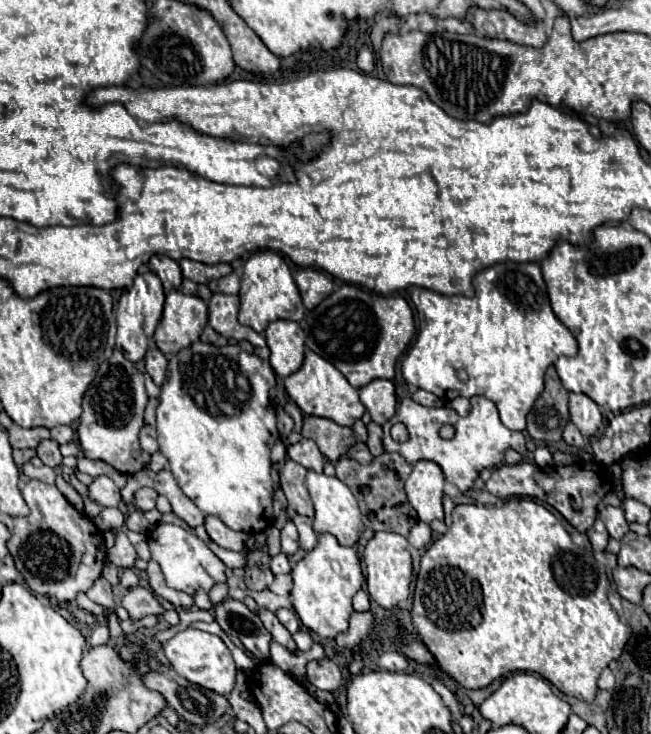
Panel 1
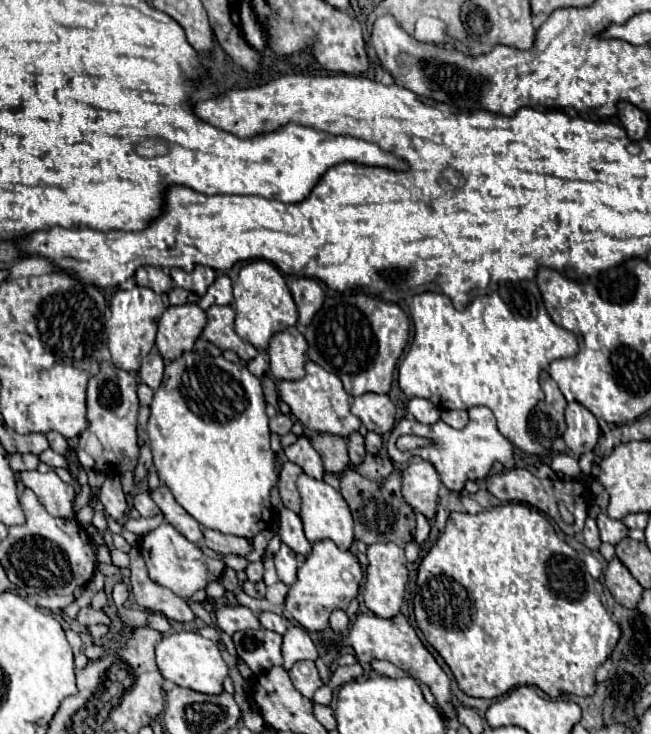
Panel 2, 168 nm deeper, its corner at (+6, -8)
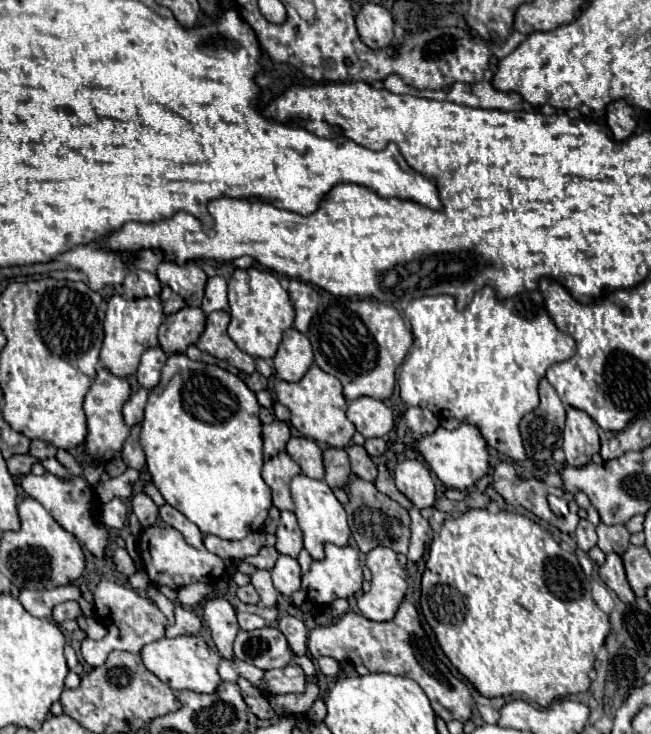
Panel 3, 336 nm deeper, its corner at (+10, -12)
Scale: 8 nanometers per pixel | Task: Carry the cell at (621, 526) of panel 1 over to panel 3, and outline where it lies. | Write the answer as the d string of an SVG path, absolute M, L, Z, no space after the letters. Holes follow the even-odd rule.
M599 524L597 526L597 536L599 536L599 542L597 546L609 554L609 552L615 552L615 554L623 554L627 548L629 548L629 530L623 526L623 524L613 524L613 526L607 526L607 524Z

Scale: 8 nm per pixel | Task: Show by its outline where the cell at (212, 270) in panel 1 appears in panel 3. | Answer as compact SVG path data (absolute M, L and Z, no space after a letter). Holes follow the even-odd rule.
M163 260L157 266L155 274L161 280L161 284L177 292L187 302L187 306L201 306L207 274L195 262L177 264L177 262Z

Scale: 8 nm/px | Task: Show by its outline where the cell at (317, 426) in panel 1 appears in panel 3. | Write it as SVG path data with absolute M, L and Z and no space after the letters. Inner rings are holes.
M327 448L323 452L325 458L325 482L331 488L345 488L351 468L349 468L349 456L343 448Z

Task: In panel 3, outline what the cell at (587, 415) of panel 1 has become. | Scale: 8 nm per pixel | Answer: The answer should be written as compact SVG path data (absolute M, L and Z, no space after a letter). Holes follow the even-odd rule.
M565 406L567 424L563 432L563 452L569 466L585 466L593 454L599 452L599 434L597 424L589 418L589 414Z

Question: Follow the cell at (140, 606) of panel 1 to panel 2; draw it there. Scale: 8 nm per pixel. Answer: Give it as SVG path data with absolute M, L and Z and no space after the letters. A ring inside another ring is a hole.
M83 608L77 616L77 622L83 626L91 626L91 624L105 624L111 626L111 618L103 612L103 610L93 610L93 608Z

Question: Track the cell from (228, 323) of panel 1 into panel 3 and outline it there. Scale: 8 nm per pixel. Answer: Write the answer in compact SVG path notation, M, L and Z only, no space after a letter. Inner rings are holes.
M223 310L211 312L207 316L205 332L201 334L201 338L197 340L195 346L201 352L211 354L213 358L231 362L237 370L241 370L245 374L253 374L255 372L255 358L241 352L235 346L235 342L227 336L227 326L229 326L229 314L227 312L223 312Z

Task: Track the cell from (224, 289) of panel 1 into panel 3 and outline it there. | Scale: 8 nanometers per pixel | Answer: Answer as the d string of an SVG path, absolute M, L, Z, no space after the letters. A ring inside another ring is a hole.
M211 276L205 284L205 298L203 298L203 312L215 310L229 310L227 304L227 280L223 276Z

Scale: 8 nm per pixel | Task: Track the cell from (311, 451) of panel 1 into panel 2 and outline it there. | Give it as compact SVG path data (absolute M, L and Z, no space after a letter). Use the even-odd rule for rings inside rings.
M301 436L295 444L287 446L285 456L289 462L297 464L305 474L313 476L315 480L323 480L325 470L323 470L321 456L315 452L315 448L311 446L311 442L305 436Z

